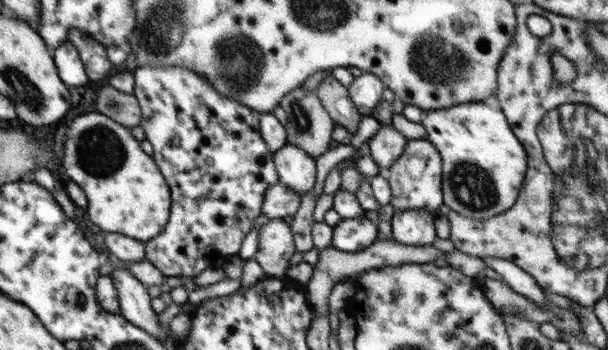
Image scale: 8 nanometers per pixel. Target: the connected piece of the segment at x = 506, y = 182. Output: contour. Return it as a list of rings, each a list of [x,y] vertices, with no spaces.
[[[484,102],[463,103],[446,109],[428,111],[421,123],[442,156],[443,203],[452,211],[476,220],[488,220],[510,209],[517,200],[527,172],[527,151],[510,129],[502,110],[496,111]]]

